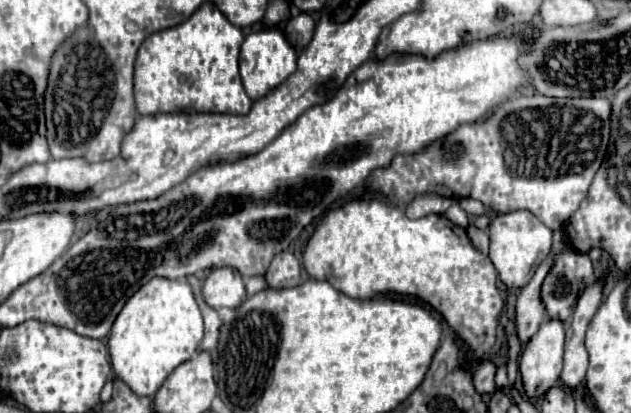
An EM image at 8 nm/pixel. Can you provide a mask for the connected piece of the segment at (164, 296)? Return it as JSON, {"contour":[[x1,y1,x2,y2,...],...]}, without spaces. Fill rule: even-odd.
{"contour":[[166,277,150,279,128,299,112,325,108,351,116,377,136,395,154,397,166,377,196,353,202,331,202,313,190,283]]}

